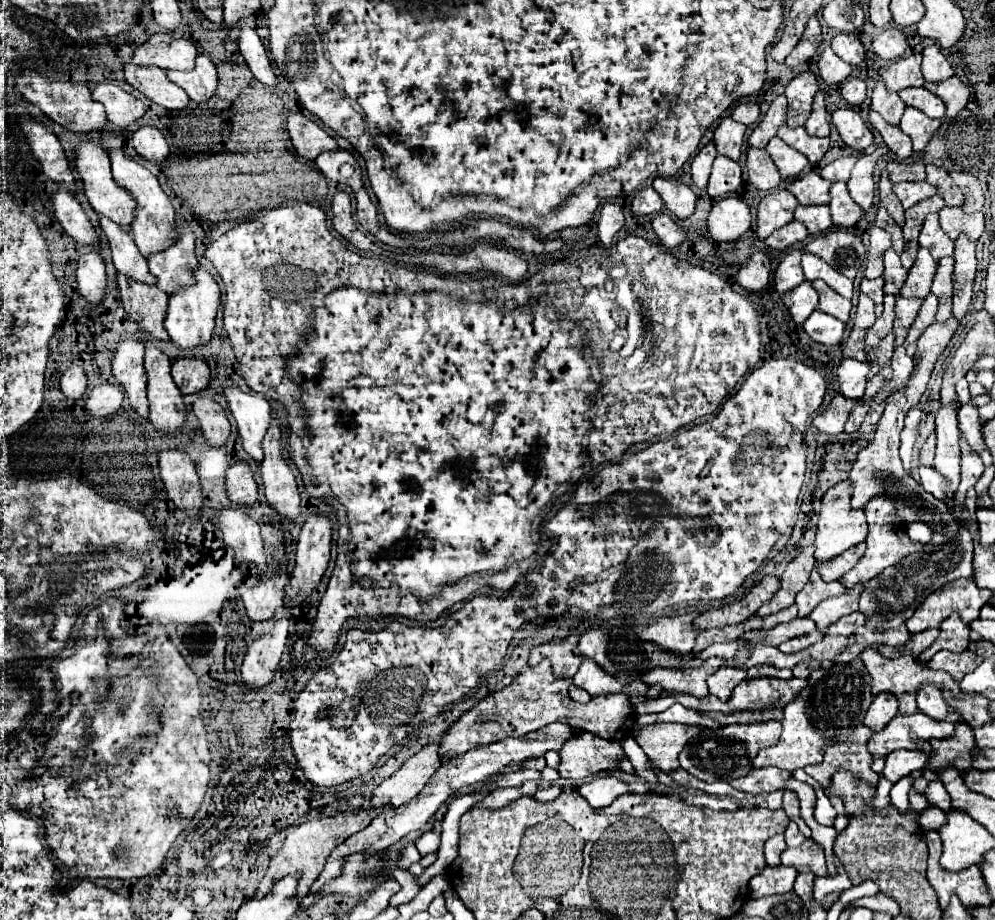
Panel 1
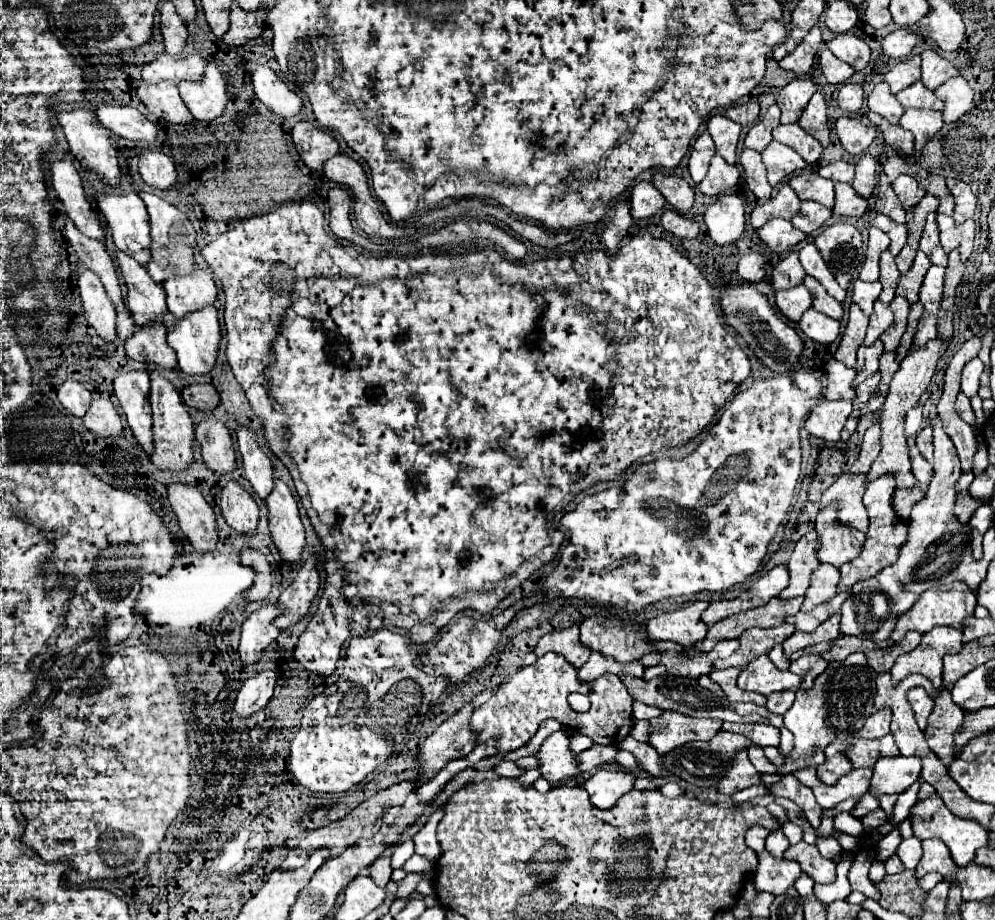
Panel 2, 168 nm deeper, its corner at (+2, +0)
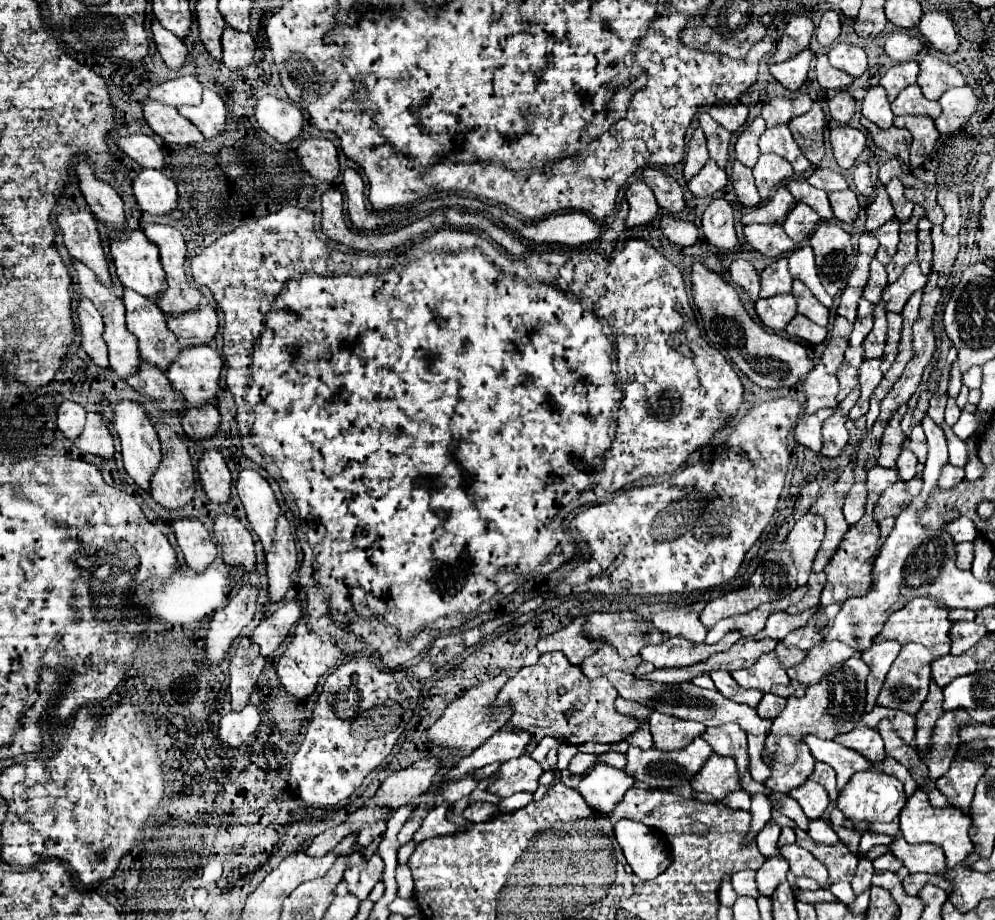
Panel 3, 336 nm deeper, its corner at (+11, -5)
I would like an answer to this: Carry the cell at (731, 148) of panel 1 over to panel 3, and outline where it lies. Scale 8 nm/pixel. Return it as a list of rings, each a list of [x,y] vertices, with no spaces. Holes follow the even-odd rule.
[[[708,113],[700,115],[700,127],[708,139],[708,153],[716,161],[718,167],[726,167],[728,161],[728,145],[730,145],[730,133],[718,125]]]

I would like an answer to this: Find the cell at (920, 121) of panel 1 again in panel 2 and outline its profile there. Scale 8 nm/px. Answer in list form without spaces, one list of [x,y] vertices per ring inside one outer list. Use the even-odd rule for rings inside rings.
[[[905,110],[901,116],[901,128],[911,130],[915,136],[915,150],[921,150],[943,126],[941,112],[935,110]]]

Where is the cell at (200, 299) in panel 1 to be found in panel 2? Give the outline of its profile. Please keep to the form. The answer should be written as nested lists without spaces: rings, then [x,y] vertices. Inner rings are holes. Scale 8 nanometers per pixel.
[[[209,306],[209,308],[203,308],[201,312],[193,312],[193,314],[181,318],[181,320],[177,320],[175,328],[167,334],[167,342],[177,352],[177,366],[185,374],[195,374],[195,376],[209,374],[215,366],[217,350],[219,350],[219,342],[221,342],[217,308]]]

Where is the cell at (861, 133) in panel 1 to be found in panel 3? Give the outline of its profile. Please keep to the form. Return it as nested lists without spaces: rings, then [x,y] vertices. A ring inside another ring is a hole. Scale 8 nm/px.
[[[838,125],[830,129],[830,143],[834,149],[834,157],[842,169],[850,169],[856,157],[866,147],[866,135],[860,129],[850,125]]]

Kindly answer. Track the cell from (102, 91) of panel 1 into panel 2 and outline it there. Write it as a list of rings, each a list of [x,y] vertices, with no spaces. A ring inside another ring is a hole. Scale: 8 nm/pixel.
[[[101,104],[97,108],[97,120],[113,134],[131,142],[141,142],[143,146],[155,146],[157,142],[157,126],[135,108]]]

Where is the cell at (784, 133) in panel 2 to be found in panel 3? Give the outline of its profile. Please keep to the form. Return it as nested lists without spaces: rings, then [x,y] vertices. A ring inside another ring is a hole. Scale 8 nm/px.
[[[778,125],[778,127],[766,129],[762,133],[758,145],[760,145],[762,153],[776,153],[776,155],[784,157],[794,167],[796,173],[804,173],[810,167],[810,161],[800,151],[788,125]]]

